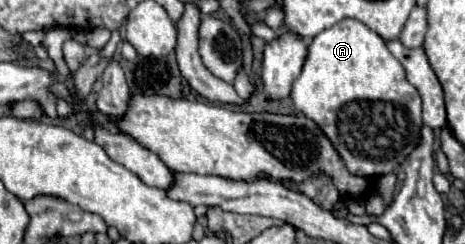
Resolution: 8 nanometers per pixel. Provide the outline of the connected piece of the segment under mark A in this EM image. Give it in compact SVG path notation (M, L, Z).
M343 19L335 23L309 43L309 55L301 75L293 83L291 101L295 109L323 129L351 175L377 179L393 173L403 165L403 157L409 157L411 149L419 145L419 129L423 129L421 97L407 81L403 65L399 65L399 61L389 53L385 41L357 19Z

